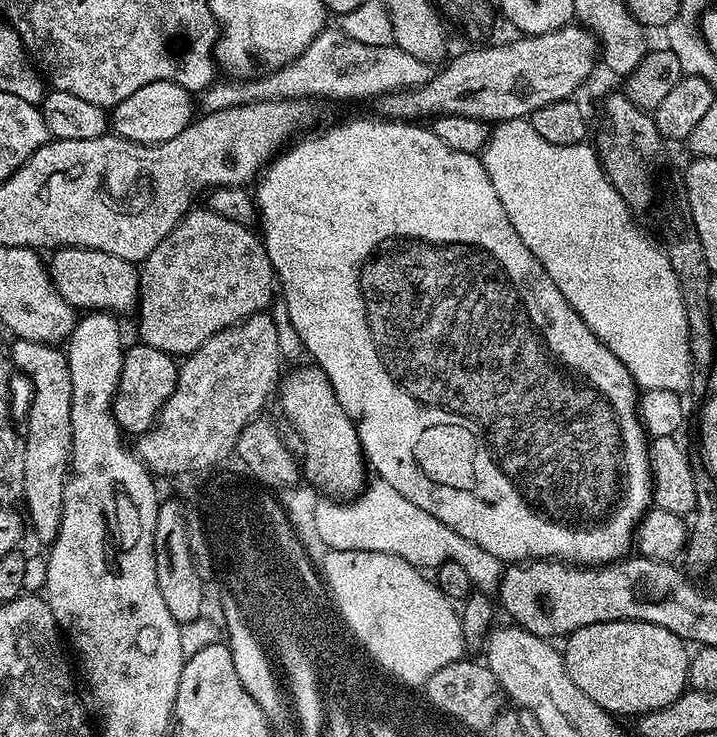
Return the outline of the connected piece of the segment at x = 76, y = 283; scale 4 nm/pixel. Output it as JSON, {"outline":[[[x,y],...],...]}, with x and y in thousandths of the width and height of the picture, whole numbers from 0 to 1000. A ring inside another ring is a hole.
{"outline":[[[81,336],[66,354],[67,376],[73,387],[107,421],[132,421],[169,426],[191,417],[195,406],[195,372],[191,360],[180,353],[159,350],[142,339],[124,336]]]}

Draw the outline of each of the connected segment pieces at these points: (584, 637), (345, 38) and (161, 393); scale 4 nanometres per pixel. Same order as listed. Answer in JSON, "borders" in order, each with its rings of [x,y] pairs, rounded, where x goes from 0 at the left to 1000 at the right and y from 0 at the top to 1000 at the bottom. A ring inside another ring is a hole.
{"borders":[[[[893,841],[828,845],[798,858],[788,874],[787,902],[801,928],[858,972],[887,974],[926,962],[951,944],[961,929],[964,889],[958,872],[939,856],[912,845]]],[[[457,35],[441,47],[421,73],[402,87],[356,106],[318,106],[310,114],[298,111],[285,121],[276,141],[289,153],[321,149],[326,144],[367,136],[442,133],[441,130],[453,130],[457,136],[513,136],[517,130],[529,133],[540,130],[543,125],[559,125],[563,119],[582,119],[584,114],[596,114],[604,100],[604,88],[583,84],[583,79],[566,73],[566,68],[552,64],[551,58],[510,62],[510,57],[488,52],[488,46],[483,46],[471,35]]],[[[194,464],[185,467],[185,472],[183,468],[173,480],[167,522],[162,525],[162,539],[156,541],[156,564],[174,588],[194,589],[216,577],[226,551],[237,535],[243,535],[248,494],[236,479],[215,475],[215,469]]]]}

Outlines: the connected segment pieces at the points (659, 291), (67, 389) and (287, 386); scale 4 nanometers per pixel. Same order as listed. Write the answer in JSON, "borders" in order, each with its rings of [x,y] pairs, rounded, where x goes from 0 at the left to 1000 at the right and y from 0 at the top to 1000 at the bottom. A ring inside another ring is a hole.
{"borders":[[[[736,160],[699,163],[685,175],[681,194],[672,202],[672,216],[676,231],[683,236],[683,247],[689,247],[689,258],[695,262],[695,274],[700,274],[700,285],[706,285],[706,296],[711,296],[711,307],[717,307],[722,323],[728,323],[728,328],[734,328],[734,334],[739,334],[739,345],[745,345],[745,350],[750,350],[750,355],[756,355],[762,372],[767,372],[767,377],[773,377],[773,388],[778,388],[778,393],[784,393],[784,404],[789,404],[789,410],[795,410],[795,415],[801,415],[801,421],[812,431],[812,437],[817,437],[817,442],[823,442],[827,453],[869,491],[873,502],[881,510],[881,517],[887,520],[888,528],[953,533],[953,526],[960,521],[962,499],[958,493],[954,493],[955,495],[947,494],[948,487],[955,487],[960,483],[960,429],[954,425],[954,406],[948,398],[948,384],[930,347],[900,319],[894,305],[884,297],[881,286],[876,284],[873,274],[862,263],[862,258],[848,246],[842,227],[834,221],[830,199],[820,193],[796,195],[795,198],[778,198],[773,193],[762,193],[762,187],[756,187],[748,180],[741,161]]],[[[24,460],[22,468],[15,468],[14,487],[24,501],[28,499],[36,509],[45,514],[45,550],[39,554],[39,588],[32,588],[33,598],[33,631],[36,632],[36,643],[33,645],[33,676],[32,682],[39,684],[39,700],[36,695],[36,706],[42,712],[42,722],[46,722],[53,731],[61,737],[61,741],[70,741],[81,730],[81,719],[86,714],[86,681],[89,680],[89,653],[98,639],[98,615],[100,612],[100,579],[98,578],[98,540],[100,539],[100,525],[98,524],[98,502],[95,501],[93,482],[79,468],[75,467],[54,467],[46,461]]],[[[413,499],[397,509],[388,521],[391,554],[407,569],[413,586],[418,590],[421,613],[421,646],[441,662],[448,662],[450,672],[480,681],[495,676],[508,666],[510,650],[510,626],[502,608],[502,596],[491,570],[477,556],[455,507],[446,499]]]]}

